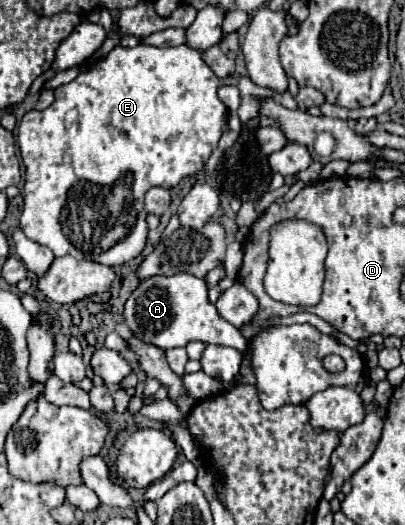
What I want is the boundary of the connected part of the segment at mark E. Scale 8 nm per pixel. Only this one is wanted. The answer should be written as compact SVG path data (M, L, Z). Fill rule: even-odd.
M139 44L135 48L123 48L123 46L117 46L113 48L103 60L99 60L95 66L91 66L89 70L81 72L73 82L65 84L65 86L59 86L55 88L55 102L43 110L43 112L37 112L37 110L31 110L23 116L21 124L19 124L19 132L17 132L17 142L19 142L19 150L21 150L21 156L23 156L23 164L25 164L25 190L23 190L23 198L25 198L25 208L23 208L23 214L21 214L21 230L23 234L37 242L37 244L43 244L47 248L53 250L53 254L59 258L59 256L73 256L73 258L89 258L93 262L101 262L101 264L107 264L107 266L121 266L129 260L133 260L135 256L141 254L141 250L145 248L145 240L147 240L147 214L143 210L143 196L145 192L151 188L151 186L161 186L161 188L173 188L177 186L185 176L193 176L197 174L203 164L207 162L207 158L211 156L211 152L215 150L221 134L223 134L223 124L229 116L229 110L227 106L219 100L217 96L217 90L225 84L237 84L237 78L235 76L225 76L225 78L219 78L211 72L211 68L203 62L201 58L201 52L199 50L193 50L189 46L175 46L175 48L157 48L157 46L145 46L145 44ZM123 182L123 198L117 198L117 200L123 200L121 204L121 210L117 216L109 214L109 200L111 196L119 190ZM87 184L101 184L101 194L97 194L99 198L95 202L87 200ZM107 218L115 218L111 226L107 226L103 232L101 232L101 238L99 242L93 244L93 226L95 224L105 224Z

